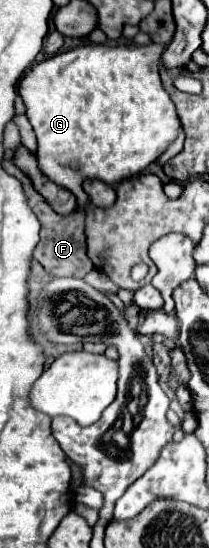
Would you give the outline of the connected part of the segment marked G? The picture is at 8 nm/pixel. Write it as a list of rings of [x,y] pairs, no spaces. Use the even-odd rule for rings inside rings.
[[[150,43],[150,45],[118,45],[118,47],[110,47],[110,45],[82,45],[82,47],[76,47],[72,51],[66,51],[66,53],[58,53],[50,59],[44,59],[40,63],[34,63],[28,73],[22,77],[20,85],[18,85],[18,93],[26,105],[26,115],[34,127],[34,133],[36,133],[36,139],[38,139],[38,153],[36,153],[36,159],[38,159],[38,165],[40,169],[58,185],[66,187],[68,191],[72,191],[78,199],[78,205],[82,207],[82,211],[86,211],[86,205],[88,205],[88,195],[82,191],[82,181],[84,179],[100,179],[104,183],[110,183],[110,185],[116,185],[118,179],[128,179],[132,175],[138,175],[142,173],[144,169],[148,169],[148,165],[152,165],[170,145],[172,141],[178,137],[180,133],[180,119],[178,119],[178,113],[176,113],[176,107],[170,99],[170,95],[166,93],[160,77],[158,77],[158,61],[160,61],[160,55],[162,55],[162,45],[156,45],[156,43]]]

